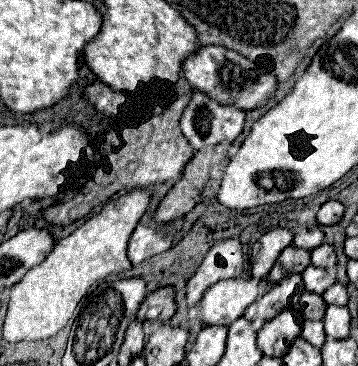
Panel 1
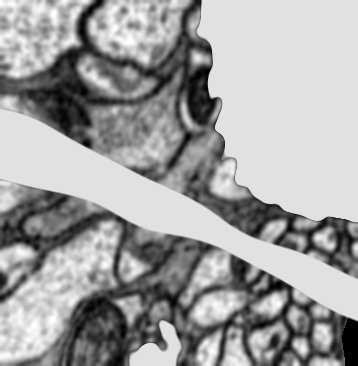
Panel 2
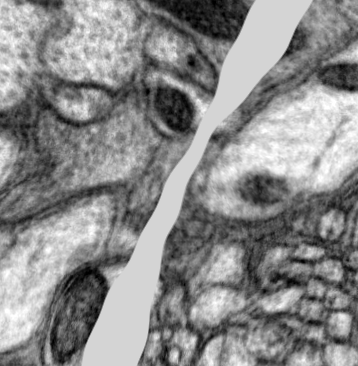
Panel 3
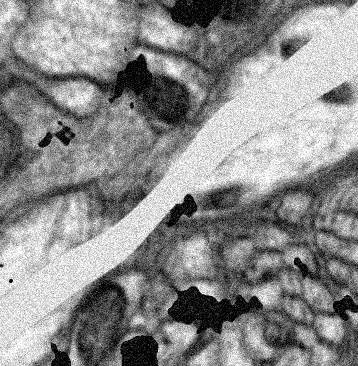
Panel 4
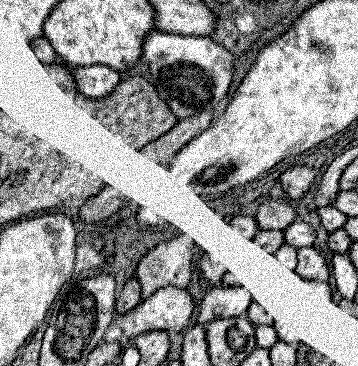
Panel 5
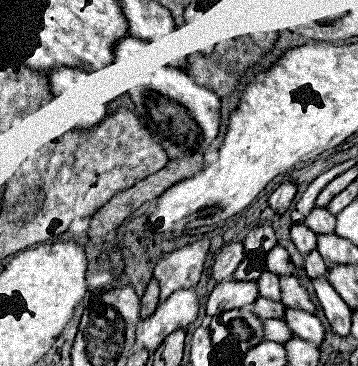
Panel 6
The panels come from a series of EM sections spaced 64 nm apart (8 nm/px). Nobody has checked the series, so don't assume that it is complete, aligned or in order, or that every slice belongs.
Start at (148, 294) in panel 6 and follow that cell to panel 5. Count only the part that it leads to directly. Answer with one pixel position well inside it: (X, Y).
(130, 296)

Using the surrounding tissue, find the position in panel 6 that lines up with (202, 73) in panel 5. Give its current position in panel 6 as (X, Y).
(195, 120)

